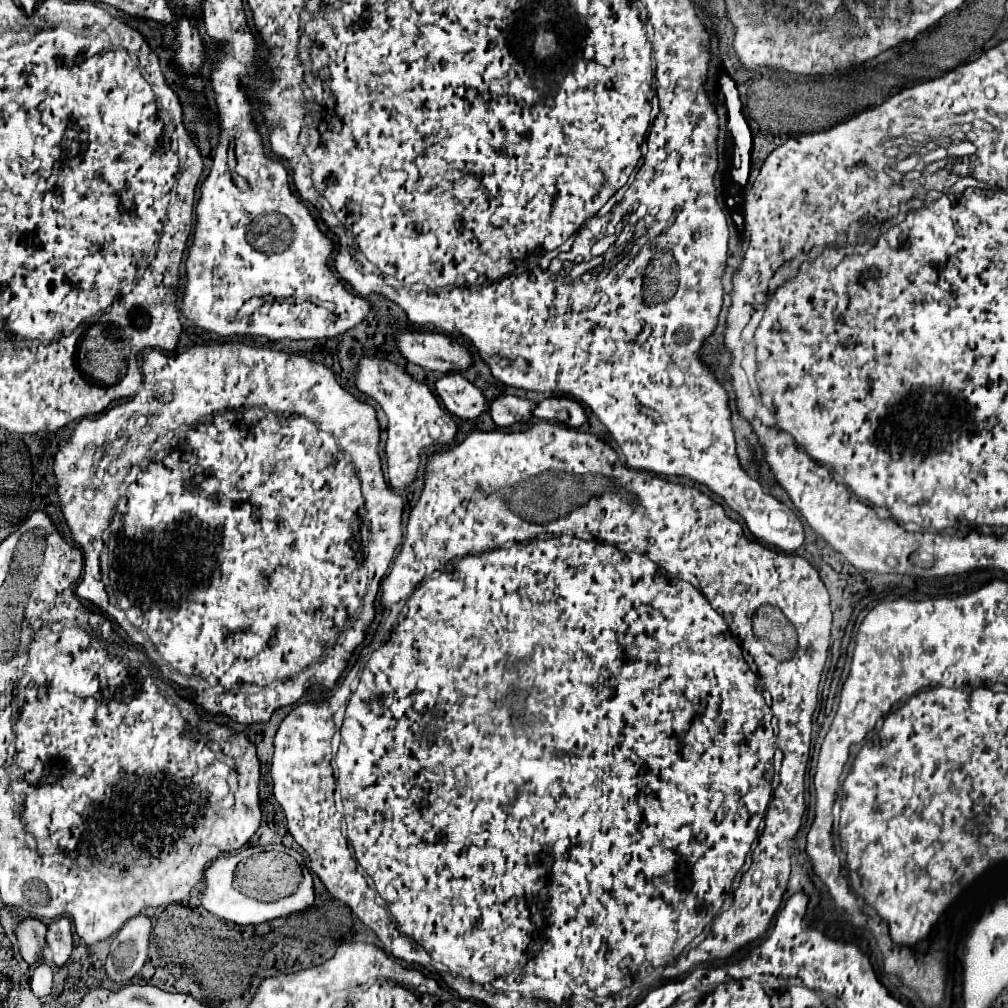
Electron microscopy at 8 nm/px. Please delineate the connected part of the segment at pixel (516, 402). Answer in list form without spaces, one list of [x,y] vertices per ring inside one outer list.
[[[499,395],[491,401],[489,413],[497,427],[509,427],[517,421],[529,421],[531,407],[535,407],[535,403],[529,399],[521,399],[515,395]]]

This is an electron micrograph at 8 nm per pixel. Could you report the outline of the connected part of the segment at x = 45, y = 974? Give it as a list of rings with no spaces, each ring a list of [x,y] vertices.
[[[39,963],[33,971],[31,977],[31,989],[37,997],[47,997],[51,993],[51,985],[53,985],[53,971],[49,965]]]

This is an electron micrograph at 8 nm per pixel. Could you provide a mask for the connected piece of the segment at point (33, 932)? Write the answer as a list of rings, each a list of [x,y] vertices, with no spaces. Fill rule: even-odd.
[[[27,917],[21,919],[17,923],[17,943],[19,943],[19,953],[27,963],[37,963],[39,961],[39,953],[45,947],[45,923],[35,919],[35,917]]]

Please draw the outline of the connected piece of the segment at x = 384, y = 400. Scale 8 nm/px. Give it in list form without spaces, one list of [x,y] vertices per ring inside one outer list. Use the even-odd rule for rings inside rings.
[[[363,355],[357,363],[355,387],[363,395],[375,399],[389,419],[389,427],[387,427],[389,439],[387,439],[387,445],[385,445],[387,473],[389,473],[391,485],[395,489],[403,489],[417,475],[419,453],[423,453],[423,447],[435,445],[435,437],[433,437],[431,429],[439,427],[441,439],[453,441],[453,437],[457,433],[457,425],[449,417],[449,413],[441,409],[437,397],[433,395],[433,391],[425,383],[413,379],[401,365],[391,363],[387,359],[379,359],[375,355]]]

